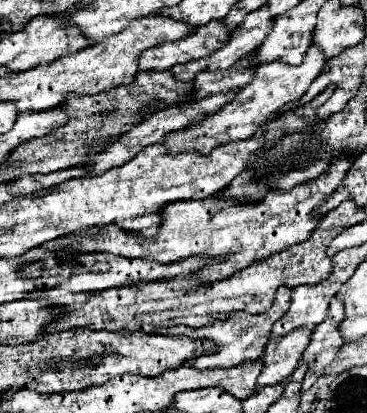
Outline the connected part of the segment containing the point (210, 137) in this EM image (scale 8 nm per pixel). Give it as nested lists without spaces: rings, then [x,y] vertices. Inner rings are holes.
[[[309,47],[309,51],[303,57],[303,63],[297,67],[289,67],[285,63],[267,63],[267,65],[257,67],[253,79],[243,89],[237,91],[233,101],[229,101],[227,105],[223,105],[215,113],[203,117],[195,125],[167,133],[163,137],[163,145],[167,147],[167,155],[177,155],[181,151],[191,151],[191,149],[209,153],[217,143],[229,143],[233,139],[245,139],[245,137],[253,135],[253,131],[257,131],[269,119],[275,119],[275,113],[285,103],[299,99],[309,89],[313,79],[321,73],[321,67],[325,65],[325,61],[327,59],[321,55],[321,51],[317,51],[315,47]]]

